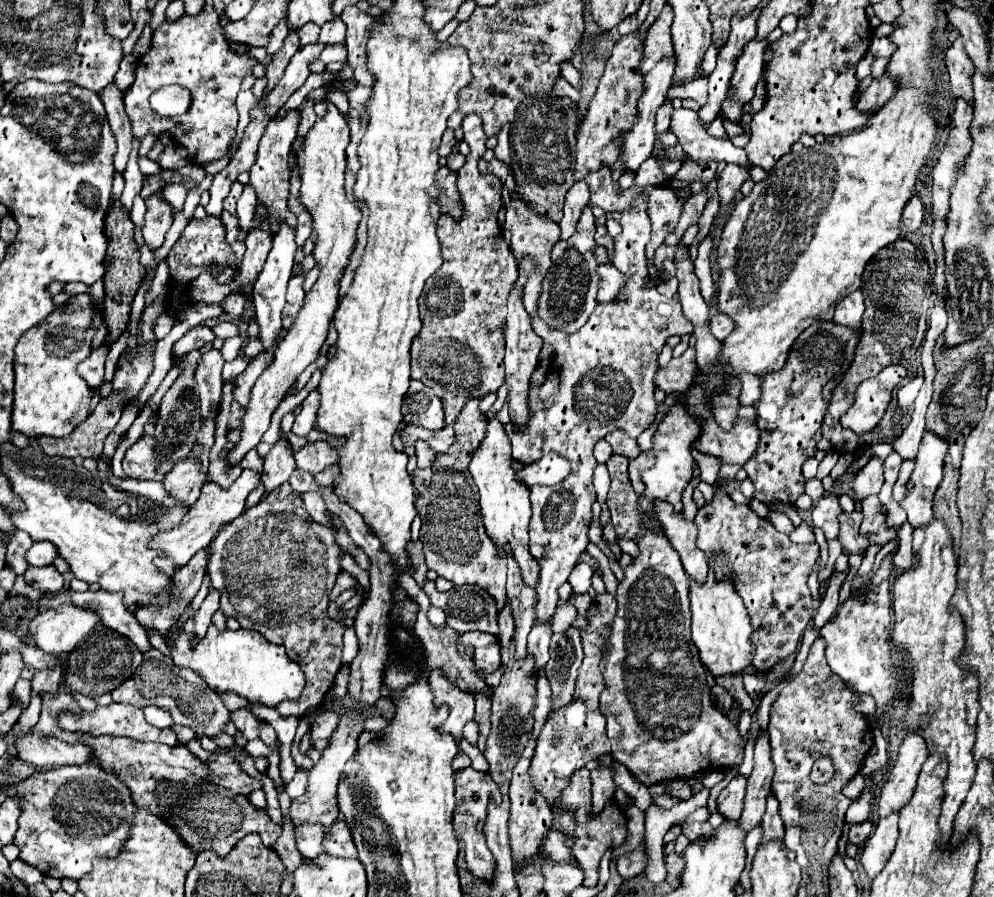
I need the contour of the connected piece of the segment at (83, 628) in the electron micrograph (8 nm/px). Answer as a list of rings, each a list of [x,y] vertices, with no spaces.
[[[73,604],[49,608],[37,614],[29,624],[29,634],[37,648],[51,656],[69,654],[93,628],[101,624],[91,610]]]

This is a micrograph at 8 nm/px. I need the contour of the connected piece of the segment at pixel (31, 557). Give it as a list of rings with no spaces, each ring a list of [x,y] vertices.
[[[33,542],[25,558],[31,566],[49,566],[57,558],[57,550],[49,542]]]

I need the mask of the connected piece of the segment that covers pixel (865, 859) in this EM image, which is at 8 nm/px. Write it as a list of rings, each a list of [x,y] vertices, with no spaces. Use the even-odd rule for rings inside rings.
[[[891,814],[887,818],[879,820],[875,832],[867,838],[865,846],[861,848],[859,860],[871,880],[881,872],[881,868],[893,854],[895,840],[897,840],[897,820],[899,820],[899,814],[895,814],[895,816]]]

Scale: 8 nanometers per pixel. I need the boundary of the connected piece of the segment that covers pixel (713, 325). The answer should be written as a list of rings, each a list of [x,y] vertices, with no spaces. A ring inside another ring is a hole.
[[[713,314],[709,318],[709,330],[717,340],[725,340],[733,332],[733,320],[725,314]]]

